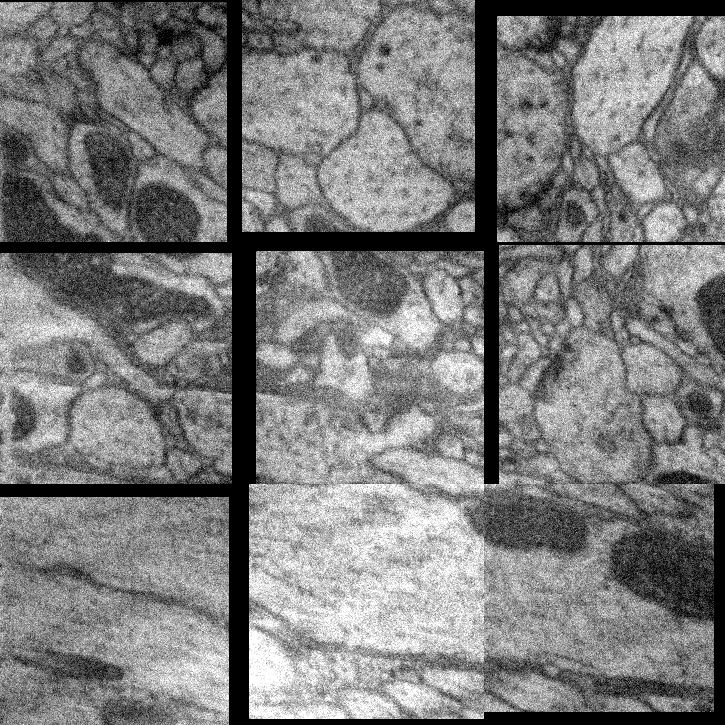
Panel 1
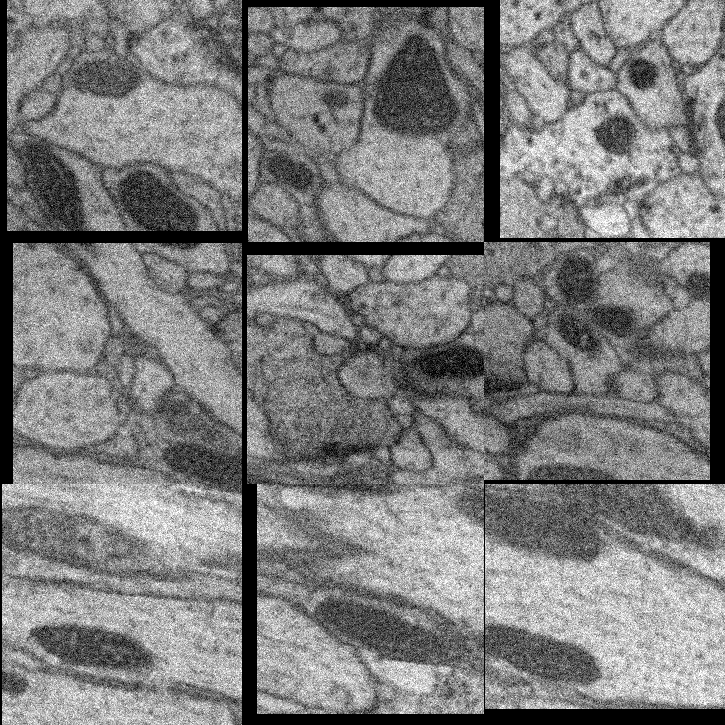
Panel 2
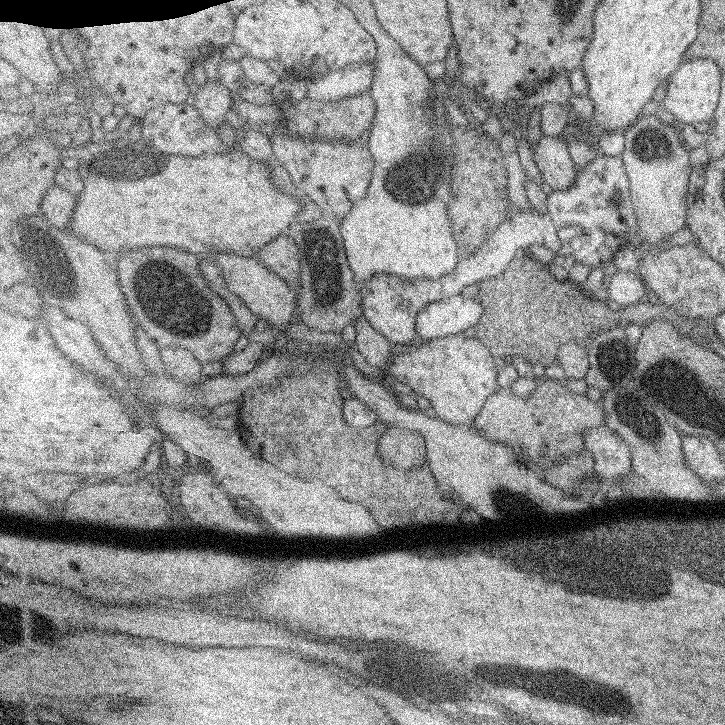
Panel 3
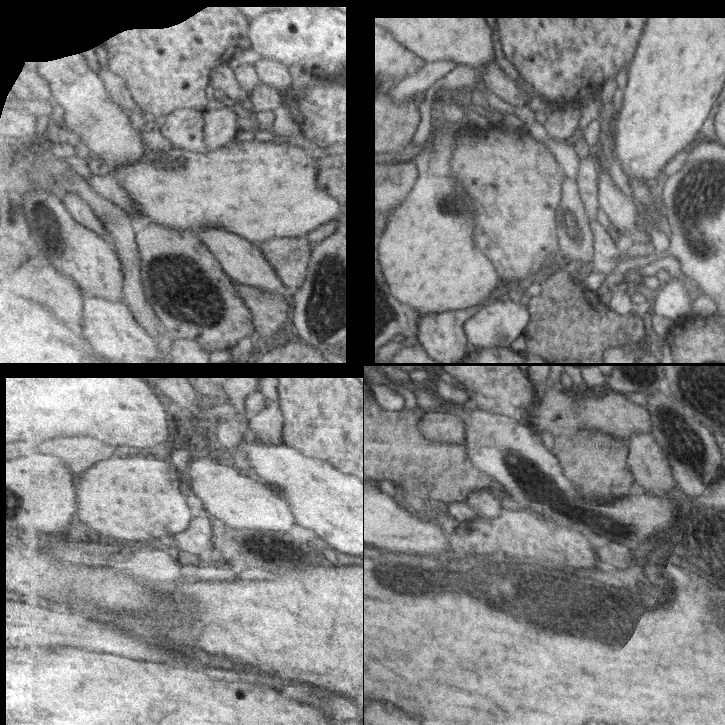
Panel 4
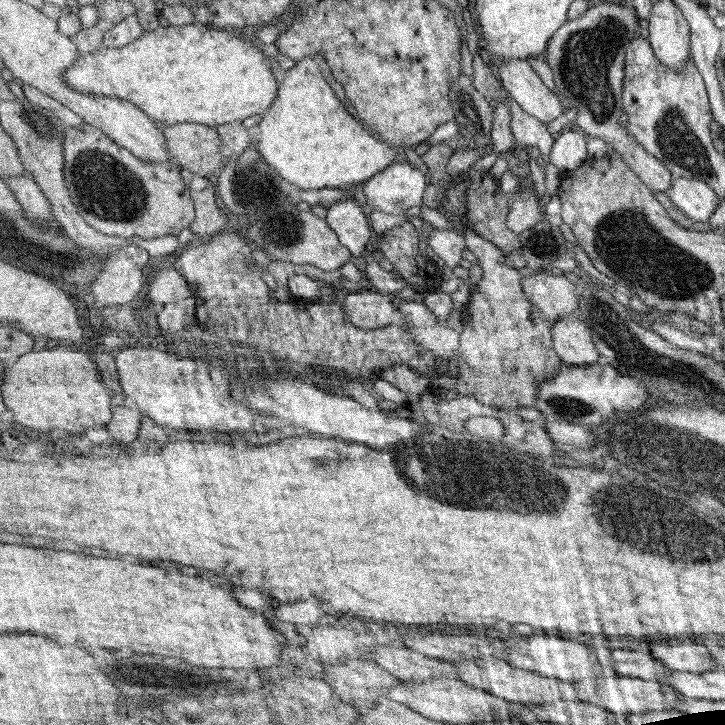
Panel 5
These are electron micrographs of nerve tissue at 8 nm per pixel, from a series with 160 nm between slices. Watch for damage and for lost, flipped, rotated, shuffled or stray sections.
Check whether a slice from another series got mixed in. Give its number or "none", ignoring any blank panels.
none

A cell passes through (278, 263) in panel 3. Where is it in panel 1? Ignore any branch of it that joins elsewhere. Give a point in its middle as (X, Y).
(254, 166)

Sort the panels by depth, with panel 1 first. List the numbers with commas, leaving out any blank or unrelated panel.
1, 5, 4, 3, 2

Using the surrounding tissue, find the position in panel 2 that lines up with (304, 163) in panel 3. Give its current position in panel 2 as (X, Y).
(287, 101)

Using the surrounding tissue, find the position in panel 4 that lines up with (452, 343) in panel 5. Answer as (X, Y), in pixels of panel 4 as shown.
(530, 466)

